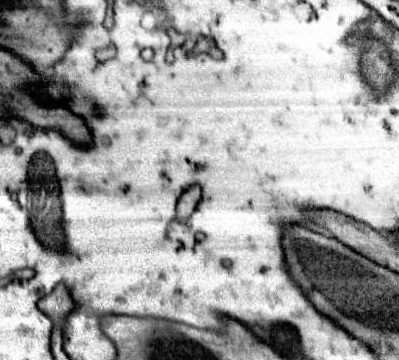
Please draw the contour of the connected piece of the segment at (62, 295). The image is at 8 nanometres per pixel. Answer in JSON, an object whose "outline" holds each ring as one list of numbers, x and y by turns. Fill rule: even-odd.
{"outline":[[58,284,58,286,52,290,52,294,44,296,44,298,38,302,38,308,40,308,44,314,52,316,52,320,58,324,58,322,62,322,62,320,66,318,66,314,74,308,74,302,72,302,66,286,64,286,64,284]]}

